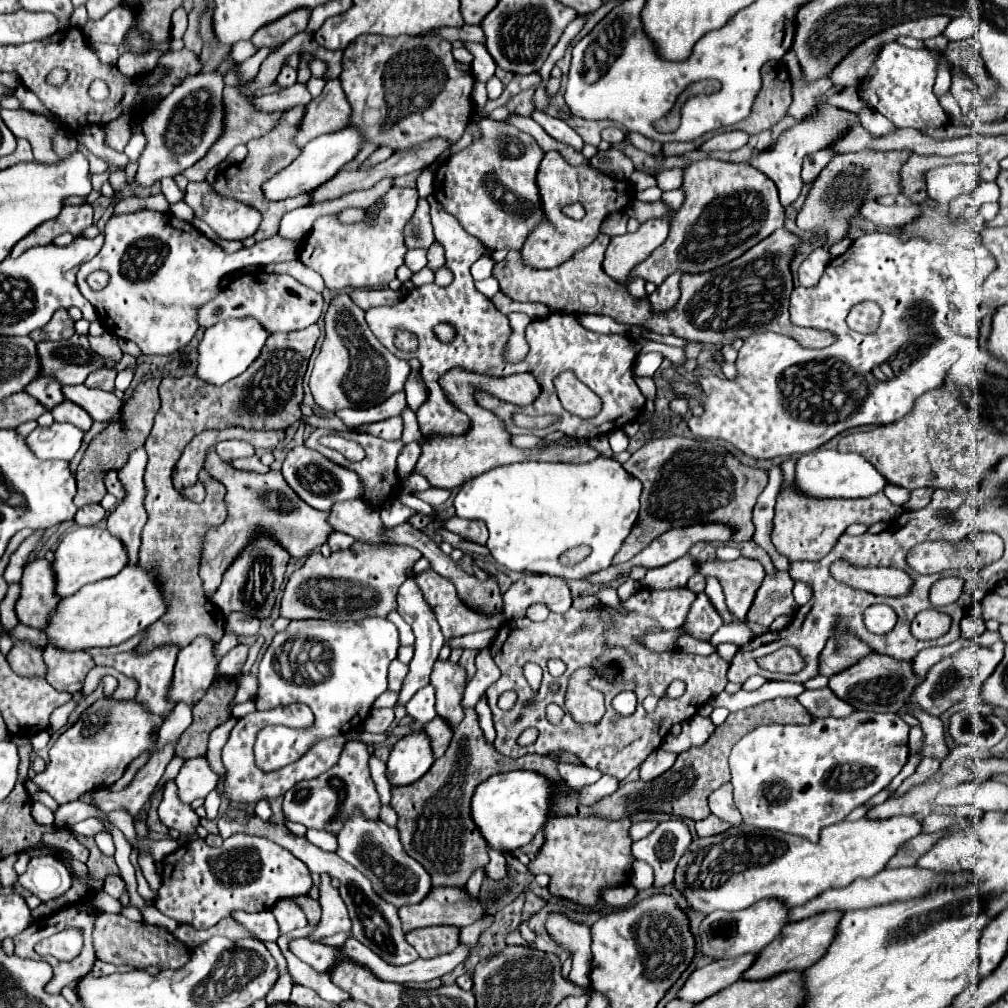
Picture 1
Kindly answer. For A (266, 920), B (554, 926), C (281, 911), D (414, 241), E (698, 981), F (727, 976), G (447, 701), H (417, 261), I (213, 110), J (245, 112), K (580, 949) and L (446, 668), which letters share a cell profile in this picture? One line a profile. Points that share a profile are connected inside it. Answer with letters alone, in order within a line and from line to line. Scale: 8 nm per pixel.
A
B K
C
D
E F
G L
H
I
J

